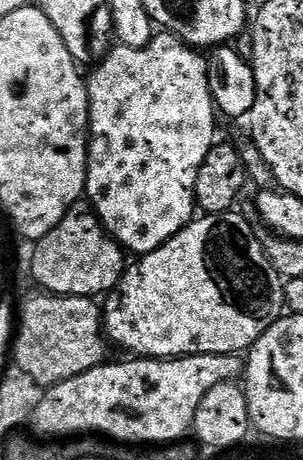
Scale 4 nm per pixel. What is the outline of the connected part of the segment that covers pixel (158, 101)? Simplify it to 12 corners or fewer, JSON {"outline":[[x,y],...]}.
{"outline":[[173,34],[91,67],[86,202],[132,256],[194,217],[208,63]]}

